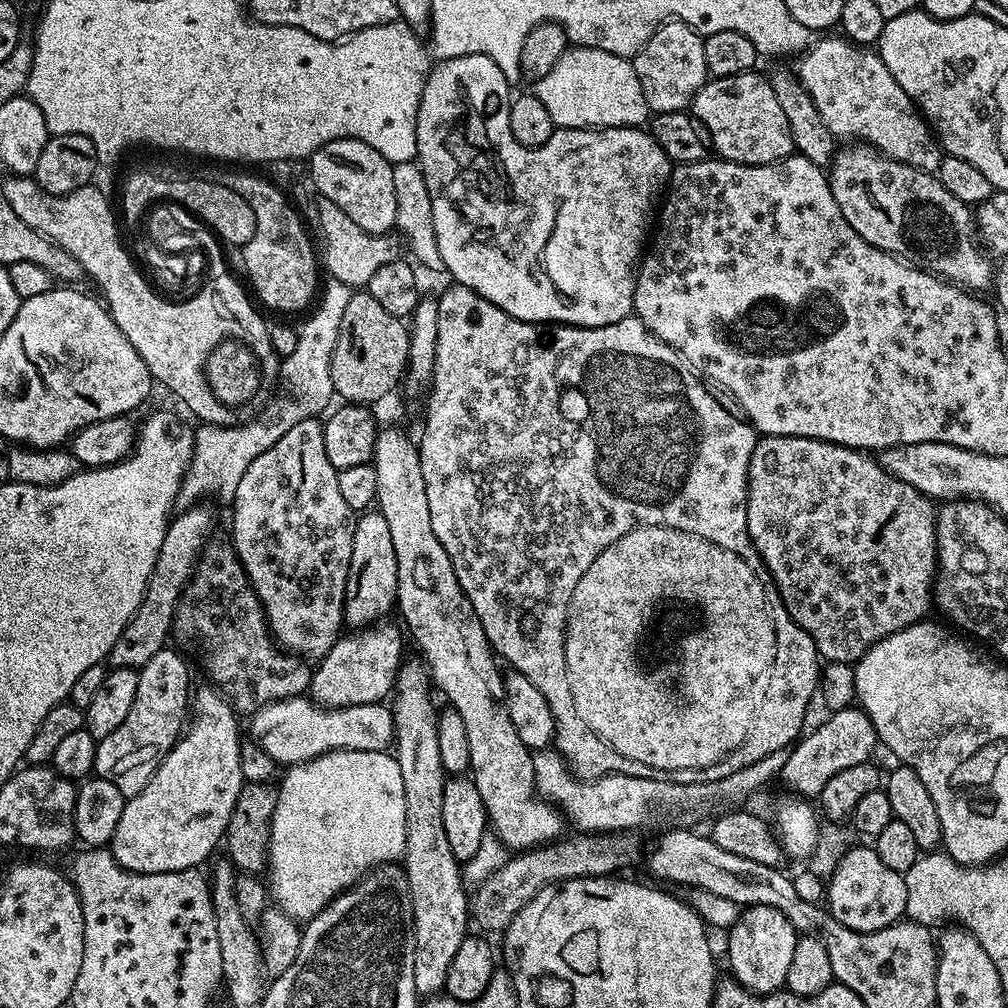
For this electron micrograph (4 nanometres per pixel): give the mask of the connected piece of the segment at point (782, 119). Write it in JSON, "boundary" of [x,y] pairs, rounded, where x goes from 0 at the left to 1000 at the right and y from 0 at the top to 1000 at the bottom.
{"boundary":[[[747,69],[727,75],[712,75],[703,78],[687,98],[685,110],[687,114],[694,118],[696,125],[700,125],[700,129],[704,129],[706,146],[713,158],[727,159],[733,163],[770,163],[787,154],[784,121],[780,121],[780,112],[776,110],[765,82],[759,76],[757,79],[752,72],[753,70]]]}

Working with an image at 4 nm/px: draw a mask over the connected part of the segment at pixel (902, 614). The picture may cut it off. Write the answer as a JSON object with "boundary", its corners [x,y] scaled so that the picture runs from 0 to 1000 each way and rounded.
{"boundary":[[[755,432],[751,436],[748,442],[748,450],[744,450],[744,462],[742,463],[742,497],[740,498],[740,522],[742,529],[746,535],[746,541],[750,543],[750,548],[754,552],[754,556],[762,563],[762,571],[764,575],[770,578],[770,583],[774,586],[772,591],[773,598],[784,609],[784,613],[788,617],[792,617],[792,621],[796,621],[796,625],[800,625],[800,629],[804,629],[804,633],[808,633],[808,641],[813,645],[814,652],[818,656],[827,658],[837,658],[848,660],[849,656],[855,654],[859,649],[859,645],[867,641],[872,635],[875,635],[887,629],[891,625],[895,625],[904,619],[912,619],[914,615],[922,610],[921,602],[924,604],[927,599],[927,576],[929,573],[929,504],[926,497],[922,493],[917,492],[911,486],[907,486],[907,482],[903,482],[899,478],[895,478],[891,474],[887,474],[882,468],[876,464],[868,455],[865,456],[864,451],[858,450],[856,447],[848,444],[836,444],[833,440],[824,440],[818,437],[805,437],[799,433],[759,433]]]}

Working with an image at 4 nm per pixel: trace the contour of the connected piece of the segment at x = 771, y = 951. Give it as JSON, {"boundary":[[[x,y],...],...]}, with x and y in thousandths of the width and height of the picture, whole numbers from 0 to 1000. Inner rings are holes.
{"boundary":[[[751,897],[739,900],[735,904],[729,919],[721,922],[722,956],[726,959],[725,971],[742,984],[760,988],[763,984],[775,983],[780,977],[780,966],[784,962],[784,953],[788,951],[788,938],[792,926],[780,907],[764,899]]]}

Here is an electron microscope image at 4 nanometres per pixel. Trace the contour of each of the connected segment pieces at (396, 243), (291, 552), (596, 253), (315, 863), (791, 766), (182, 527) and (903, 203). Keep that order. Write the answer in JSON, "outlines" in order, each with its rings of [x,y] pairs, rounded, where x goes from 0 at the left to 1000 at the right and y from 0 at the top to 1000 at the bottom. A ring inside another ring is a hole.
{"outlines":[[[[317,194],[314,197],[313,214],[317,217],[317,226],[321,229],[321,254],[319,250],[319,262],[325,265],[325,274],[330,278],[344,282],[350,288],[360,287],[366,280],[376,265],[383,264],[383,260],[391,260],[398,257],[399,238],[396,233],[386,232],[384,230],[364,230],[359,228],[359,224],[355,224],[355,220],[350,220],[343,211],[335,208],[335,204],[331,204],[331,200],[327,200],[327,196]]],[[[313,415],[296,419],[288,423],[264,450],[256,450],[256,454],[248,458],[248,466],[240,470],[240,478],[236,478],[228,504],[228,539],[258,594],[269,634],[289,650],[306,657],[316,657],[327,641],[337,634],[342,622],[341,590],[354,517],[335,487],[335,466],[327,454],[323,454],[320,420]]],[[[450,56],[430,63],[419,89],[419,97],[413,114],[413,159],[422,175],[427,192],[431,216],[431,232],[434,233],[435,249],[441,260],[441,271],[451,281],[470,288],[482,300],[494,304],[502,312],[523,321],[537,323],[570,323],[596,325],[628,313],[627,301],[631,291],[631,275],[637,251],[649,226],[653,203],[660,193],[663,180],[667,177],[667,158],[653,145],[646,130],[633,127],[557,127],[554,137],[543,139],[533,147],[515,143],[506,133],[506,84],[494,62],[470,56]]],[[[335,744],[323,750],[313,750],[302,758],[291,758],[276,778],[272,812],[268,823],[268,839],[266,840],[266,860],[264,862],[264,877],[268,882],[269,892],[273,900],[279,901],[285,909],[295,915],[310,913],[323,898],[338,885],[348,881],[355,873],[360,873],[370,861],[379,857],[396,854],[403,839],[403,784],[399,784],[399,764],[395,764],[395,756],[388,745],[368,746],[367,744]]],[[[844,700],[831,704],[821,710],[818,718],[813,718],[806,727],[795,729],[789,738],[785,739],[782,754],[774,765],[773,773],[783,782],[783,787],[794,792],[810,792],[827,772],[827,768],[839,764],[843,760],[862,757],[866,753],[865,745],[871,742],[869,725],[863,711],[856,702]],[[803,729],[803,730],[802,730]]],[[[195,498],[184,503],[171,514],[165,526],[165,534],[161,534],[161,546],[157,546],[157,558],[153,558],[153,565],[147,574],[147,584],[143,595],[137,601],[135,610],[121,625],[117,637],[113,637],[109,648],[111,663],[134,663],[138,665],[149,657],[149,653],[168,638],[172,630],[171,618],[179,590],[190,576],[194,568],[194,559],[197,558],[204,541],[206,531],[214,520],[214,512],[205,504],[205,499]],[[168,631],[168,635],[167,635]]],[[[841,141],[826,154],[820,177],[827,200],[831,200],[831,208],[835,208],[835,216],[839,216],[839,220],[843,220],[849,231],[863,240],[863,244],[892,254],[916,270],[924,270],[935,278],[951,282],[961,291],[972,292],[975,286],[985,285],[986,258],[970,237],[965,207],[950,200],[950,196],[946,196],[946,192],[942,192],[926,172],[884,159],[864,143]]]]}

